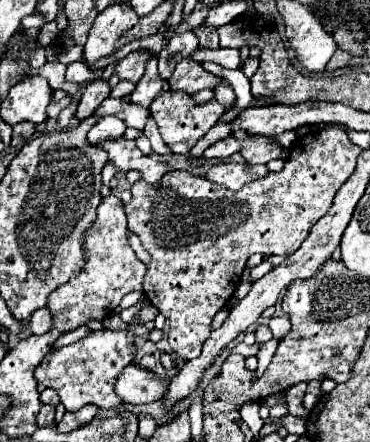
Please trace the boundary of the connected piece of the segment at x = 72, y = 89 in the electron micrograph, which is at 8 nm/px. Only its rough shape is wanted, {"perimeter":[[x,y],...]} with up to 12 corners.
{"perimeter":[[47,61],[26,75],[42,75],[53,90],[76,95],[80,85],[65,79],[66,66]]}

